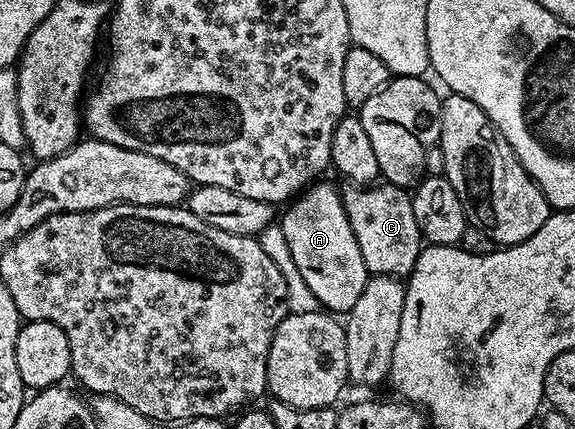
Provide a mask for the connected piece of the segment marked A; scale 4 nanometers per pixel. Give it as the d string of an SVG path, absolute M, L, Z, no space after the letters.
M309 184L298 199L287 206L289 209L284 218L279 218L278 224L282 227L282 235L286 235L286 243L290 243L290 255L294 255L294 263L298 263L302 279L306 279L306 287L318 295L325 310L346 315L350 307L358 303L358 295L362 295L362 287L366 287L370 274L366 263L362 263L358 239L354 239L354 231L350 231L341 190L320 184Z

